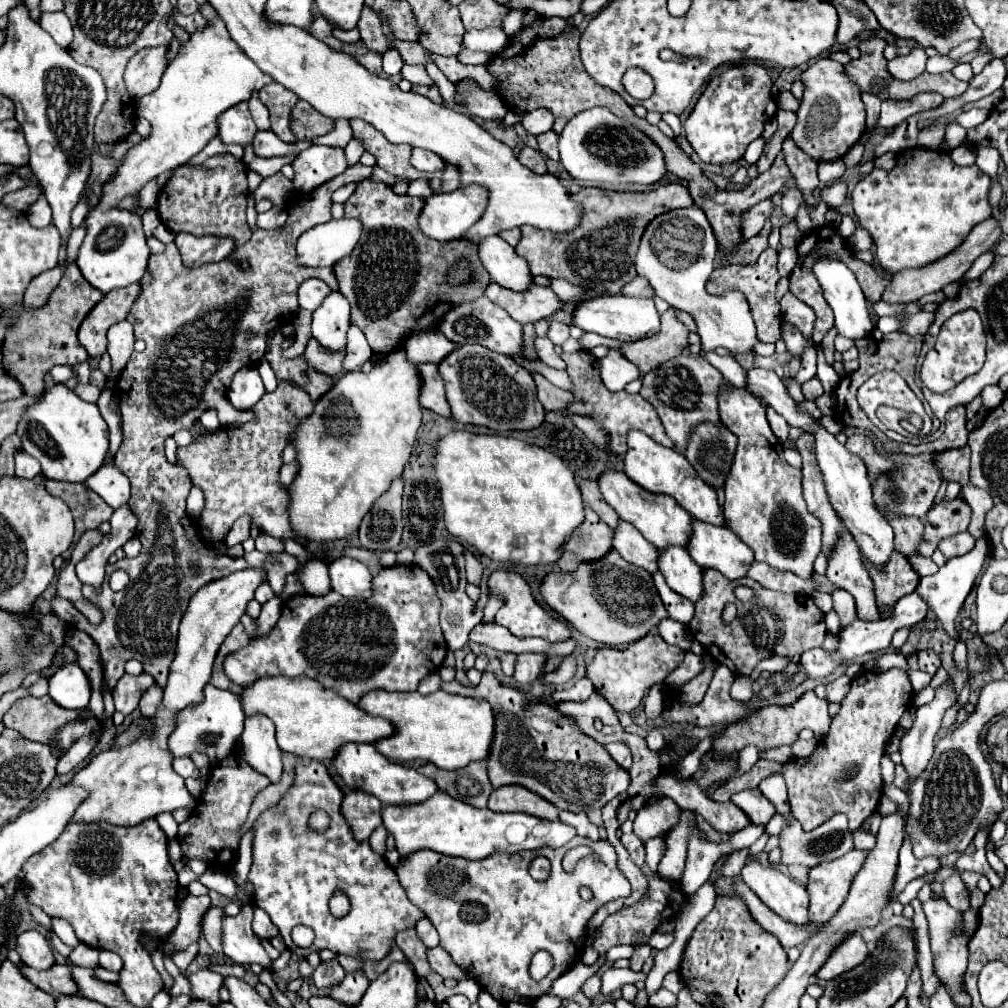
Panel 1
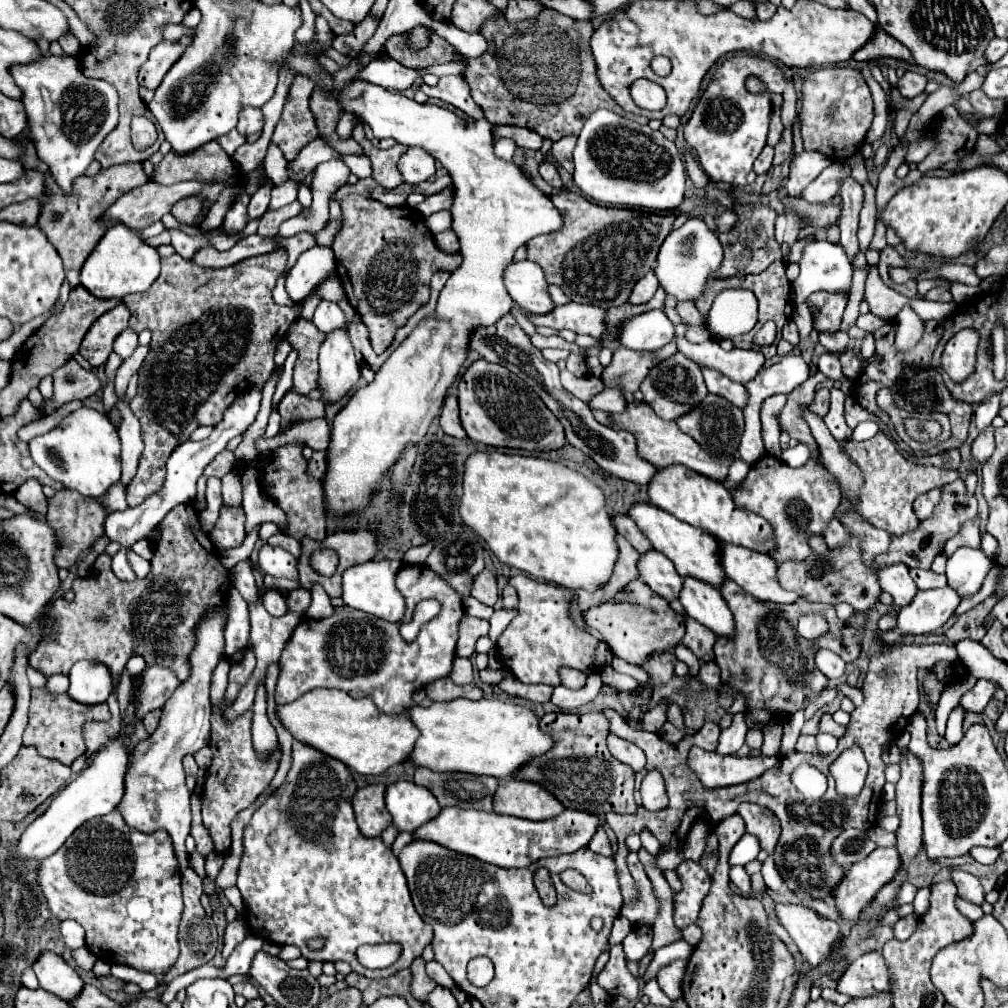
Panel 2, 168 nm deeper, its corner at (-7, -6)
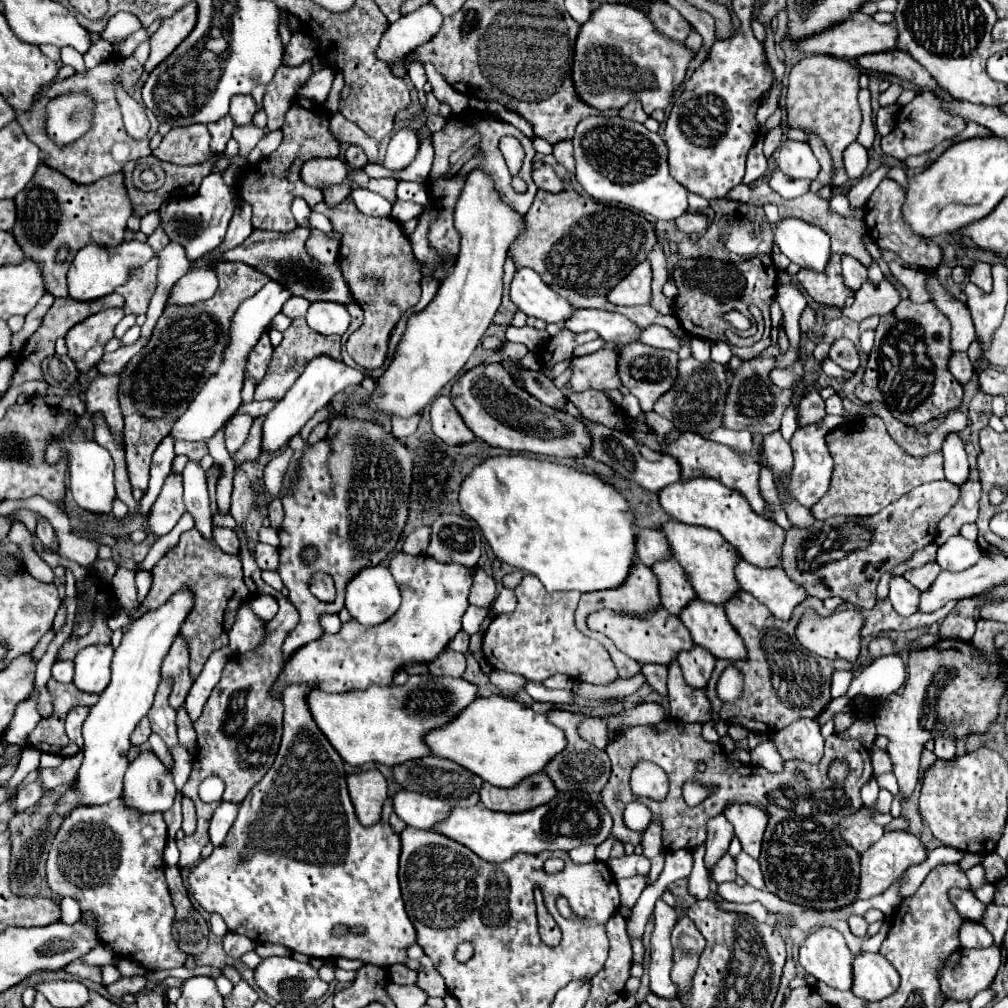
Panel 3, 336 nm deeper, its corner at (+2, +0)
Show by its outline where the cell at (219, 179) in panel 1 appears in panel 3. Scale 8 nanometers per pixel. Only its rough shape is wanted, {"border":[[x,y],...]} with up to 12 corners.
{"border":[[205,124],[177,126],[153,156],[171,164],[205,162],[213,152]]}

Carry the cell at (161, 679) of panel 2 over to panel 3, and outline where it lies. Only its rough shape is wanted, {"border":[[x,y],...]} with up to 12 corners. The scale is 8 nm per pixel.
{"border":[[177,636],[161,674],[175,680],[169,702],[179,708],[193,686],[189,646]]}

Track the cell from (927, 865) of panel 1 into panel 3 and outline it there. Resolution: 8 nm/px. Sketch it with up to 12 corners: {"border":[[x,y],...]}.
{"border":[[951,888],[949,900],[969,922],[983,922],[985,904],[971,890]]}

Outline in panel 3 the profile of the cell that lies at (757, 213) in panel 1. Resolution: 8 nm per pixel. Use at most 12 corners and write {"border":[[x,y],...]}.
{"border":[[687,212],[675,220],[681,232],[703,234],[709,226],[705,214]]}

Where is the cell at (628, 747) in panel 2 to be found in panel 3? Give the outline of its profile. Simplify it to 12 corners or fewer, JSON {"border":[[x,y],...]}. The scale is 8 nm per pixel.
{"border":[[581,720],[577,732],[595,748],[607,746],[605,720]]}

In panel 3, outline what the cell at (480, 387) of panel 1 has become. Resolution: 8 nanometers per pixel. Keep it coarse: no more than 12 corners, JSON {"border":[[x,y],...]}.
{"border":[[479,364],[451,400],[473,434],[511,452],[585,458],[585,424]]}

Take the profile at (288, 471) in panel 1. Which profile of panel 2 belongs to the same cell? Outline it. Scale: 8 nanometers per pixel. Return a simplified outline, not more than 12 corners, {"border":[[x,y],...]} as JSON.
{"border":[[314,452],[308,474],[320,480],[326,470],[326,454]]}

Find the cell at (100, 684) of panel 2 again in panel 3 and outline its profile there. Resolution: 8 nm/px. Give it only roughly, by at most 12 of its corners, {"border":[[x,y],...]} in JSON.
{"border":[[111,644],[81,650],[73,684],[101,694],[109,686]]}

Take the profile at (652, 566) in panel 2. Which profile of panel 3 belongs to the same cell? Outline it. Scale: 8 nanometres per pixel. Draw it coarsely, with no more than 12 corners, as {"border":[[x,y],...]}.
{"border":[[675,560],[657,562],[663,608],[679,616],[697,598]]}

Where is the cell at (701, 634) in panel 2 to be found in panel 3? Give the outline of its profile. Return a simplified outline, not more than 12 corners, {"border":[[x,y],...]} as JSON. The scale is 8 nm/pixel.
{"border":[[693,646],[677,658],[685,680],[705,688],[713,656]]}

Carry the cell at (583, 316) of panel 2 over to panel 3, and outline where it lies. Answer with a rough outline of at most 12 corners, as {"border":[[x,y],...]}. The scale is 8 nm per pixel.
{"border":[[579,308],[565,324],[595,330],[605,342],[639,342],[641,328],[627,316]]}

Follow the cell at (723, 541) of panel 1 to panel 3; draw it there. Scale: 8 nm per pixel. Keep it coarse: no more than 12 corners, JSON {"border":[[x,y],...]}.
{"border":[[735,568],[741,588],[779,620],[807,598],[783,568]]}

